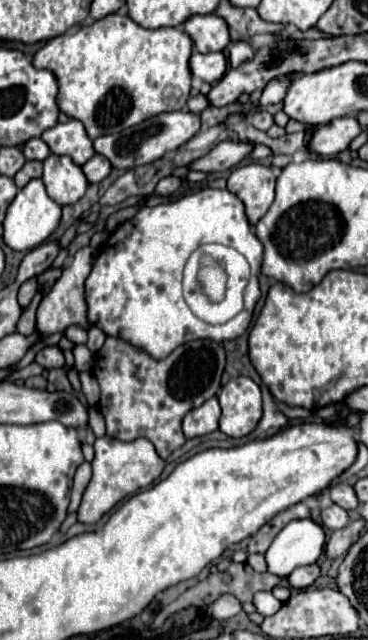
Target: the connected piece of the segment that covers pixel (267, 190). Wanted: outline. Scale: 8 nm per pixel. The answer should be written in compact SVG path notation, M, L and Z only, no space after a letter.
M248 163L236 167L228 177L228 191L242 199L246 205L246 217L250 225L256 225L258 219L268 211L274 201L276 175L272 167L260 163Z

